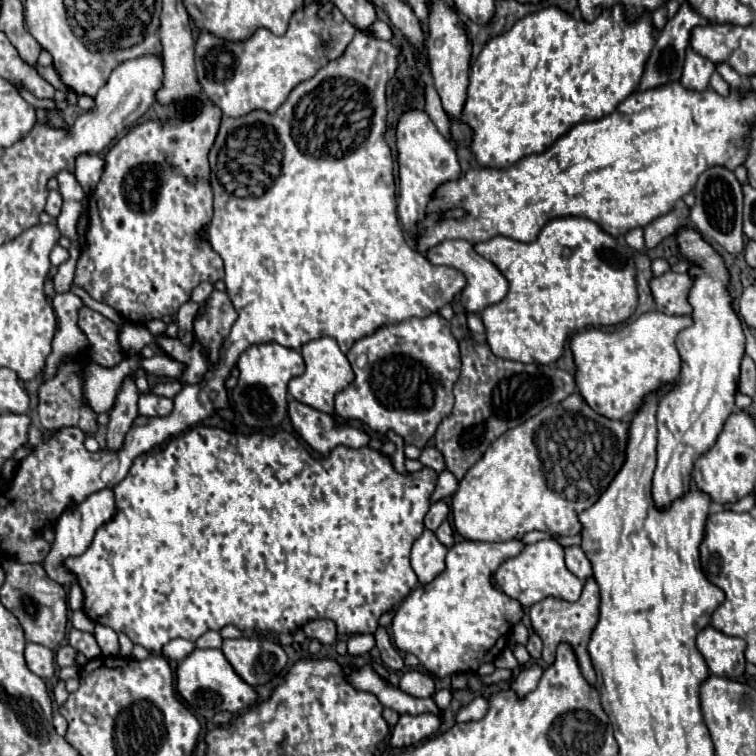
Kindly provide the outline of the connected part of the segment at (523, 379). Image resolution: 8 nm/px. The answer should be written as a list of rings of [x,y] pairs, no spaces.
[[[466,339],[460,343],[462,371],[454,385],[454,409],[440,423],[434,445],[444,455],[446,469],[460,481],[466,471],[484,455],[486,447],[508,429],[522,425],[538,411],[552,403],[560,403],[576,391],[574,377],[568,371],[550,365],[526,365],[494,357],[486,341]]]

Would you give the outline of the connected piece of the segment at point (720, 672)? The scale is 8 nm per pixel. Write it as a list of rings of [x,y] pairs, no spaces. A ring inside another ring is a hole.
[[[708,625],[698,633],[696,645],[706,659],[710,673],[726,679],[738,679],[744,673],[744,639],[722,635],[722,631]]]

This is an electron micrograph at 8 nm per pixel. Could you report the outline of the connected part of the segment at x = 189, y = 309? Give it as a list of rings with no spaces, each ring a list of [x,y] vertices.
[[[186,301],[178,313],[176,313],[176,323],[178,323],[178,339],[184,343],[184,345],[192,345],[194,341],[194,333],[192,333],[192,323],[194,323],[194,317],[198,313],[198,305],[192,303],[192,301]]]

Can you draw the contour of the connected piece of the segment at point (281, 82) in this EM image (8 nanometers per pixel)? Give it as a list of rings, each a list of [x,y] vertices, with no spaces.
[[[318,3],[298,9],[282,37],[276,37],[268,29],[258,29],[248,41],[230,43],[208,31],[200,33],[196,43],[198,81],[208,99],[222,109],[224,117],[242,117],[256,109],[274,113],[298,83],[314,77],[320,67],[344,53],[356,29],[346,23],[346,17],[338,9],[332,9],[324,19],[316,11]]]

